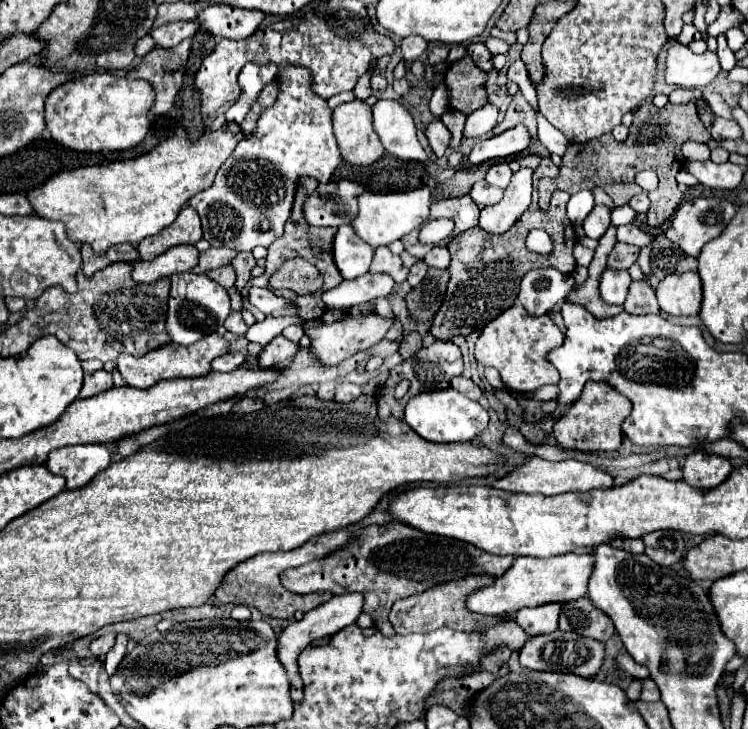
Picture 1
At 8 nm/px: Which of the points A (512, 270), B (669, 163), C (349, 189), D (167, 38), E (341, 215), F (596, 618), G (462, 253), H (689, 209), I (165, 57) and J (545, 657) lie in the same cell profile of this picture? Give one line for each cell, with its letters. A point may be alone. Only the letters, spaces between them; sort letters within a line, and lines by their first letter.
A G
B
C E
D
F
H
I
J

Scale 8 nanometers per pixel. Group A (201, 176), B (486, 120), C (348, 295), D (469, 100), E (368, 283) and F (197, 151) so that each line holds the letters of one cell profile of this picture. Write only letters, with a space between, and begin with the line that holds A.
A F
B
C E
D

